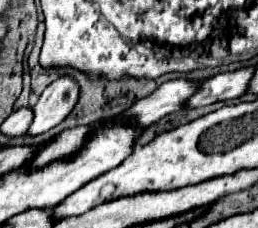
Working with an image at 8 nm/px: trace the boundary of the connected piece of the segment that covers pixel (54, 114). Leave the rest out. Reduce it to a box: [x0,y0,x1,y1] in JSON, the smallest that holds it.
[27,77,79,137]

